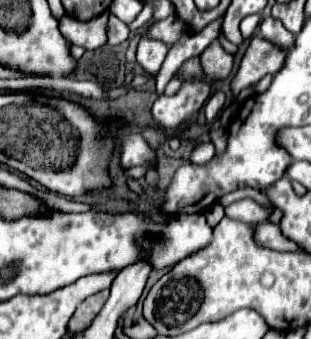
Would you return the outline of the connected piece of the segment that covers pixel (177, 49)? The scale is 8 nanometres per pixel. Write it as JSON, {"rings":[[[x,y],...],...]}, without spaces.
{"rings":[[[222,18],[214,20],[212,24],[208,24],[208,26],[206,26],[204,30],[200,30],[198,34],[186,34],[186,36],[182,36],[182,38],[168,50],[166,60],[164,60],[164,64],[162,64],[162,68],[160,68],[158,76],[156,76],[156,92],[158,92],[158,96],[164,94],[164,86],[168,84],[168,80],[178,72],[178,68],[180,68],[186,60],[190,60],[190,58],[194,58],[194,56],[200,56],[200,54],[204,52],[204,48],[216,38],[216,36],[208,36],[208,32],[210,32],[210,34],[218,34],[220,24],[222,24]]]}

